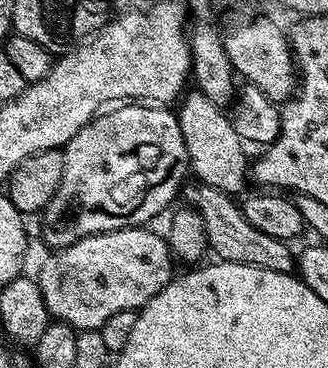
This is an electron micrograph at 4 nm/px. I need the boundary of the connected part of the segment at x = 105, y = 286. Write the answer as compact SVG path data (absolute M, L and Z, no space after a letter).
M146 226L136 228L121 228L115 232L101 232L88 238L80 238L80 242L72 242L72 246L60 248L49 253L50 257L42 264L42 269L36 272L40 286L40 294L44 296L44 306L50 311L55 321L72 326L83 333L100 330L112 314L141 310L143 306L164 286L175 279L176 261L166 244L165 235L149 232Z

